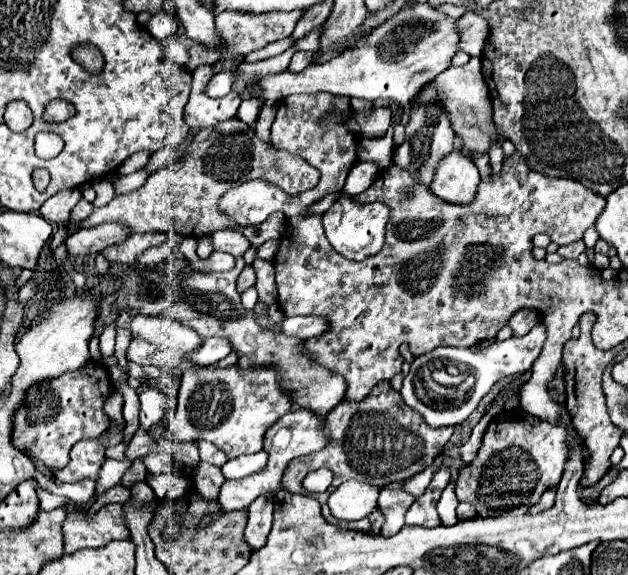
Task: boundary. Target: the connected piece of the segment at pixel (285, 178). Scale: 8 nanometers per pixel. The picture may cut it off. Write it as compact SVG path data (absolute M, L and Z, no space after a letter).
M232 117L216 127L204 127L204 131L198 131L186 145L180 161L154 171L140 189L116 195L108 205L94 209L94 213L74 227L74 231L108 221L120 223L134 233L162 231L196 239L220 229L234 229L234 225L216 211L216 203L226 189L250 179L266 179L282 191L296 195L316 187L320 173L304 159L262 143L246 123Z

